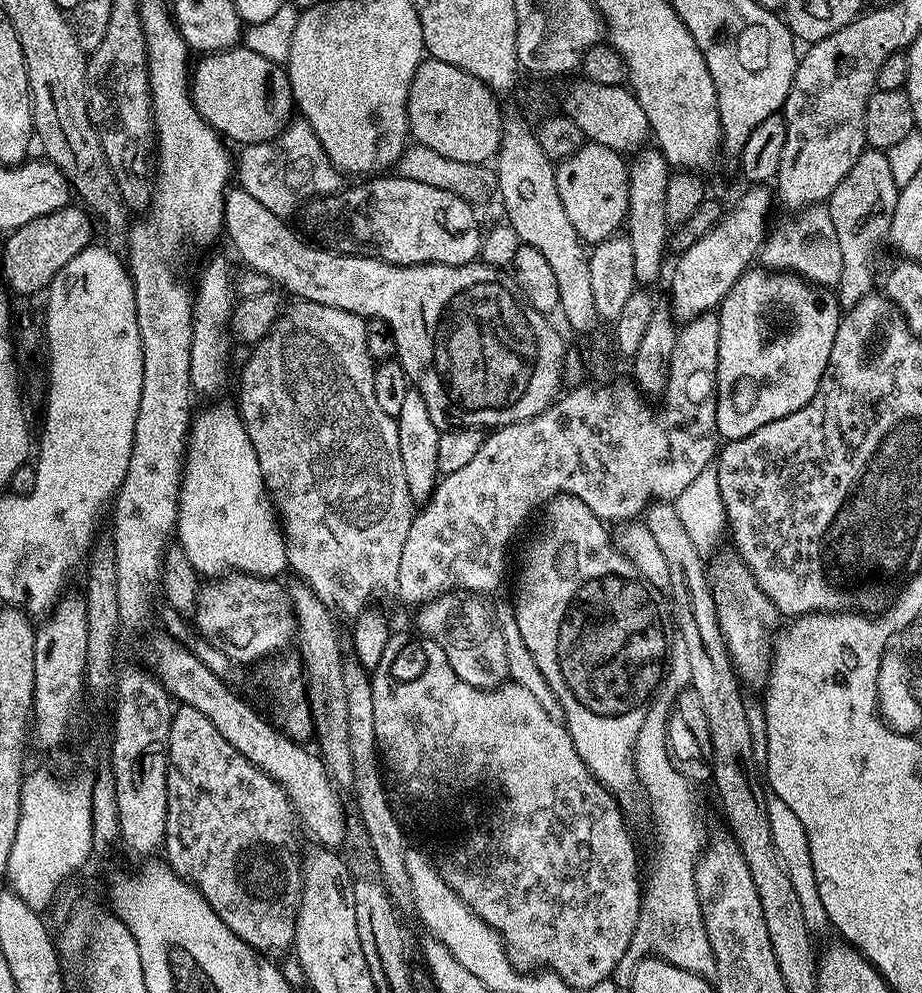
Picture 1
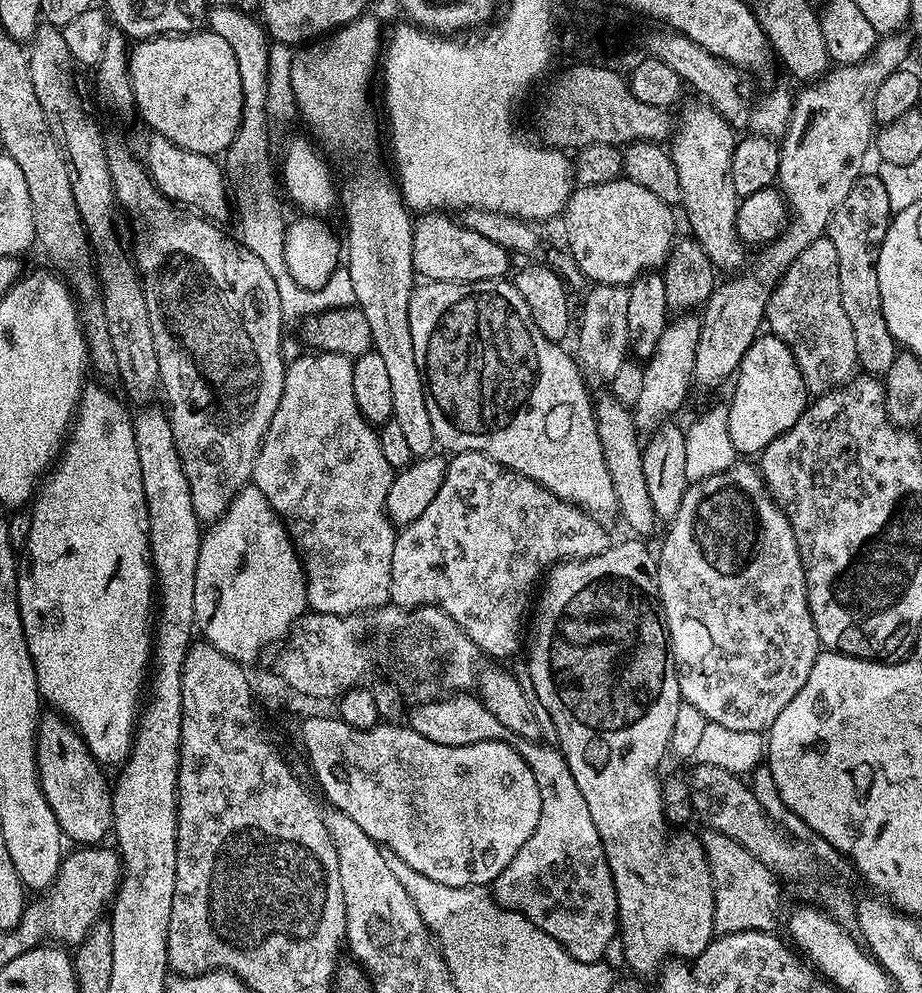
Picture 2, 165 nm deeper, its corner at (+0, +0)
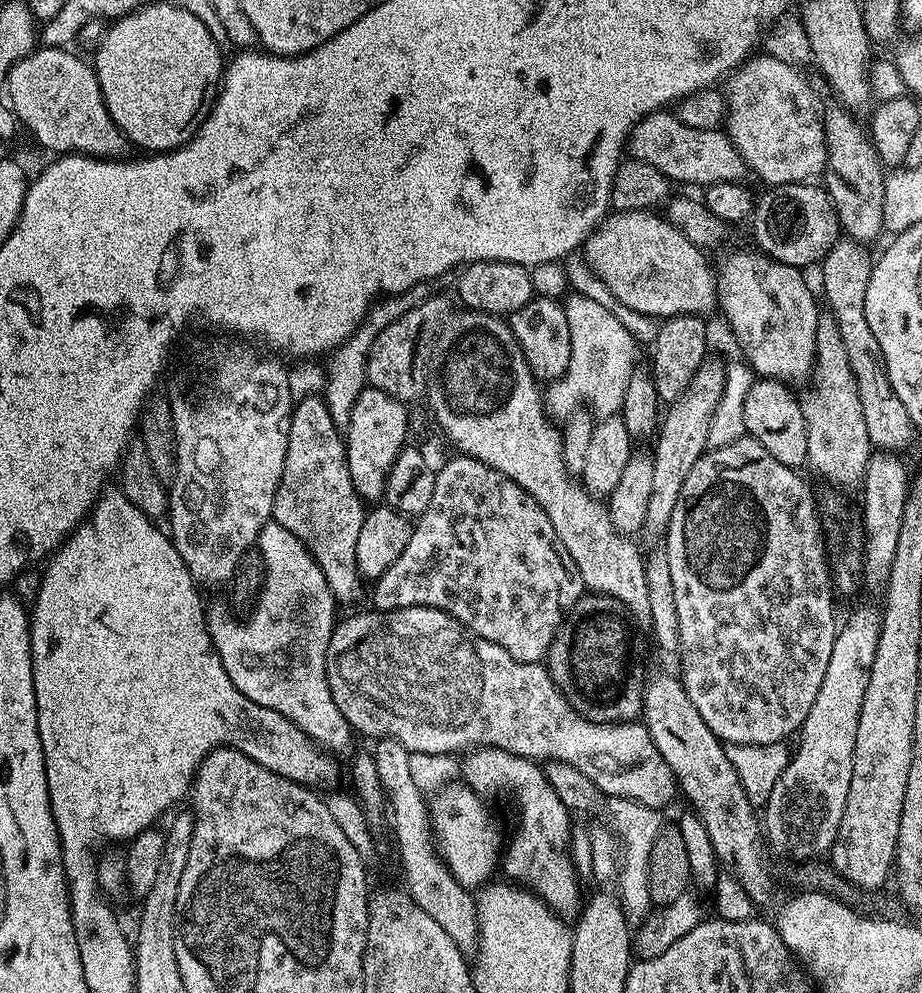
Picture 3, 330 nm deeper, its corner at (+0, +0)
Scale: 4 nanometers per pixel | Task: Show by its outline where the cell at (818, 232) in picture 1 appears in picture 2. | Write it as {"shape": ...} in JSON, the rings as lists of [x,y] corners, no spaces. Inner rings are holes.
{"shape":[[[827,238],[815,240],[806,246],[806,250],[802,250],[802,254],[798,254],[798,258],[794,258],[792,265],[784,270],[784,275],[771,289],[764,314],[767,327],[772,327],[769,328],[771,335],[786,342],[794,354],[804,384],[813,397],[832,392],[852,379],[858,368],[854,329],[850,326],[850,318],[846,318],[846,310],[842,310],[842,290],[838,286],[838,253],[834,251],[834,242]]]}

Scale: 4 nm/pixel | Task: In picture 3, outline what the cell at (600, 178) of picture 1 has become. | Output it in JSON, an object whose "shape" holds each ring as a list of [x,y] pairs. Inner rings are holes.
{"shape":[[[613,211],[611,215],[605,219],[604,223],[584,241],[582,245],[583,259],[587,260],[588,267],[598,277],[602,278],[602,282],[606,282],[606,290],[610,290],[610,294],[614,294],[617,304],[622,306],[630,306],[632,312],[637,312],[643,316],[653,318],[667,318],[669,316],[698,316],[703,317],[704,312],[708,312],[711,308],[715,309],[718,304],[718,293],[716,291],[717,273],[708,265],[705,249],[694,246],[694,242],[690,242],[690,238],[686,238],[686,234],[679,232],[674,225],[669,222],[663,215],[657,214],[655,211],[647,212],[618,212]]]}

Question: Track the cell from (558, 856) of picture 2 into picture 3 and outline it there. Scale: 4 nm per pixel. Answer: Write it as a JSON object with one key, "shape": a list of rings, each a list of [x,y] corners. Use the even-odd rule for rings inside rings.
{"shape":[[[477,747],[475,750],[469,751],[464,758],[464,764],[462,760],[463,783],[478,793],[483,793],[484,788],[509,788],[512,791],[513,798],[516,799],[517,806],[520,807],[520,825],[517,826],[512,841],[509,844],[507,841],[502,852],[502,872],[509,876],[509,881],[523,886],[528,892],[543,900],[557,916],[569,918],[568,916],[573,915],[572,917],[575,917],[581,911],[582,896],[580,900],[581,877],[576,871],[576,865],[572,862],[570,851],[574,831],[574,825],[572,825],[574,816],[573,813],[568,811],[568,807],[562,802],[562,798],[558,798],[558,794],[554,794],[554,786],[550,786],[550,782],[544,777],[543,767],[540,767],[533,760],[515,756],[501,748]]]}

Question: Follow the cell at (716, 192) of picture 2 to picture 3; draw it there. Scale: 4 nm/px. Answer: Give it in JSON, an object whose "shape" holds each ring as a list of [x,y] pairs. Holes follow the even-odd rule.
{"shape":[[[759,250],[753,252],[732,252],[718,264],[716,291],[719,311],[724,311],[736,340],[740,343],[740,352],[749,368],[757,377],[778,380],[782,384],[797,386],[809,379],[812,365],[816,363],[816,335],[822,308],[816,305],[808,284],[804,281],[805,273],[799,268],[783,264]]]}

